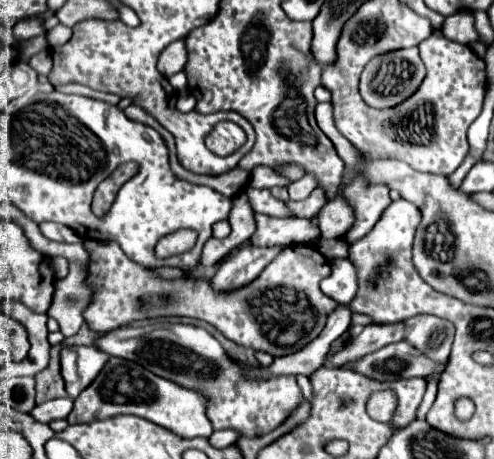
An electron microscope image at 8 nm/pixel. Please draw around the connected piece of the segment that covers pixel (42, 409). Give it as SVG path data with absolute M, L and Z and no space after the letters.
M56 398L56 400L48 400L44 404L38 404L34 408L34 412L30 412L36 420L40 422L52 422L52 420L58 420L58 418L66 418L72 410L72 398Z

